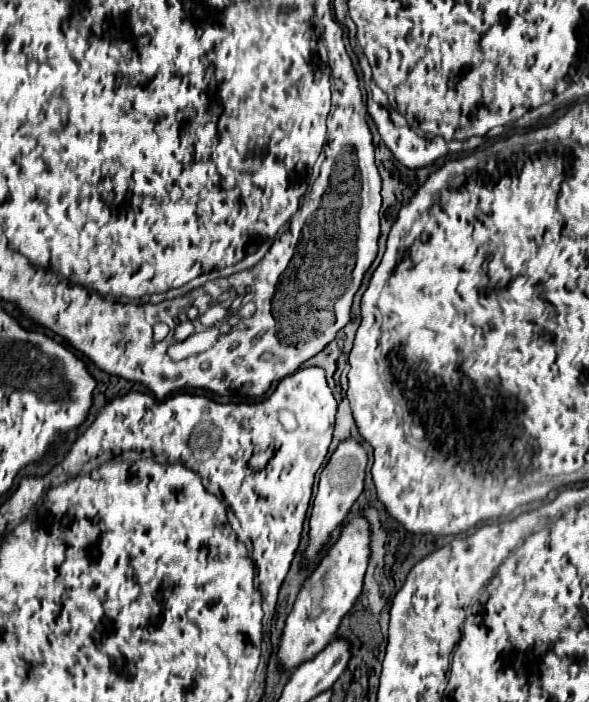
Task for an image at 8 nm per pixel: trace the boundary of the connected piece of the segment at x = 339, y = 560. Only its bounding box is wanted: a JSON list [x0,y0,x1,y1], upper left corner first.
[278,514,372,670]

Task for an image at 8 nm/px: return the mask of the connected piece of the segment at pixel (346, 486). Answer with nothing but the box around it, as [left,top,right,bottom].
[306,440,368,562]

